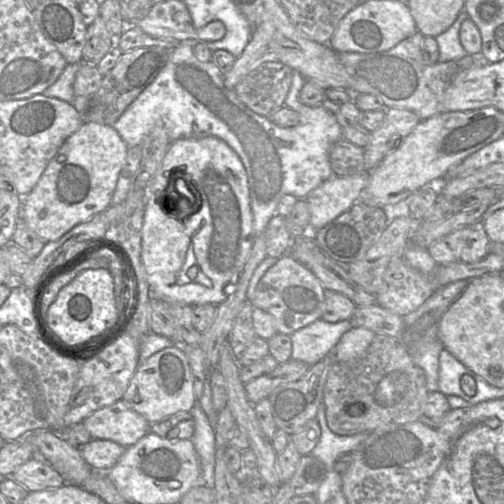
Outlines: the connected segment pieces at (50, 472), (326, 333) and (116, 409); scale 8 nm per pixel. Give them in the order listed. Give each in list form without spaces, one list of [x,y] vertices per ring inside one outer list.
[[[32,457],[19,466],[11,478],[21,484],[28,492],[39,492],[63,486],[65,479],[46,461]]]
[[[318,319],[294,331],[291,335],[291,359],[300,360],[312,366],[331,352],[341,336],[352,328],[350,320],[336,323]]]
[[[123,400],[95,411],[82,423],[92,440],[110,440],[126,448],[137,443],[150,428],[150,423]]]

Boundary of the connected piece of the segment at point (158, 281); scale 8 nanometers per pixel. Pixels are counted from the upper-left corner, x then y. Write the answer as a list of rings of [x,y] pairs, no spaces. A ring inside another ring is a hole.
[[[214,136],[177,139],[144,189],[144,197],[141,260],[153,297],[166,304],[222,303],[229,295],[232,280],[240,275],[256,238],[247,173],[237,153]]]

